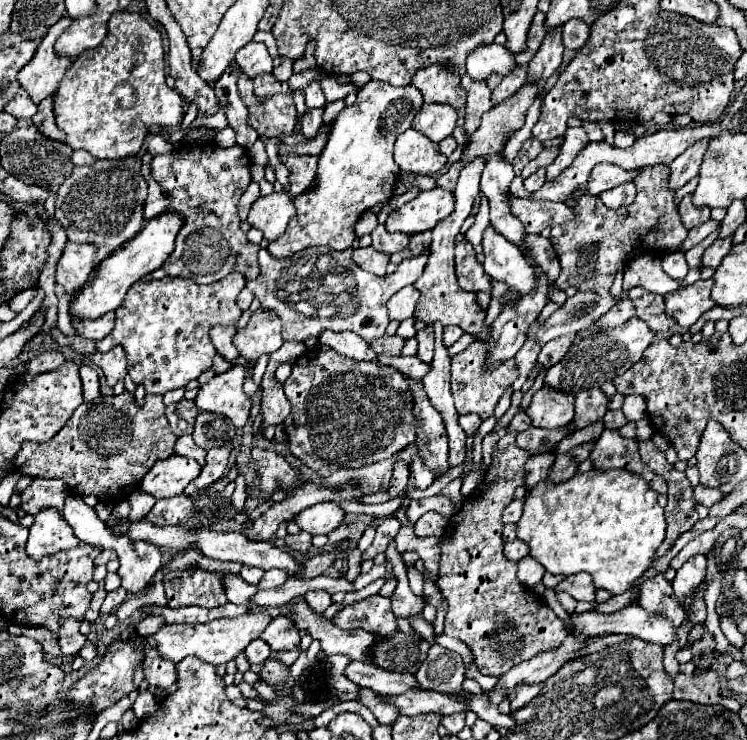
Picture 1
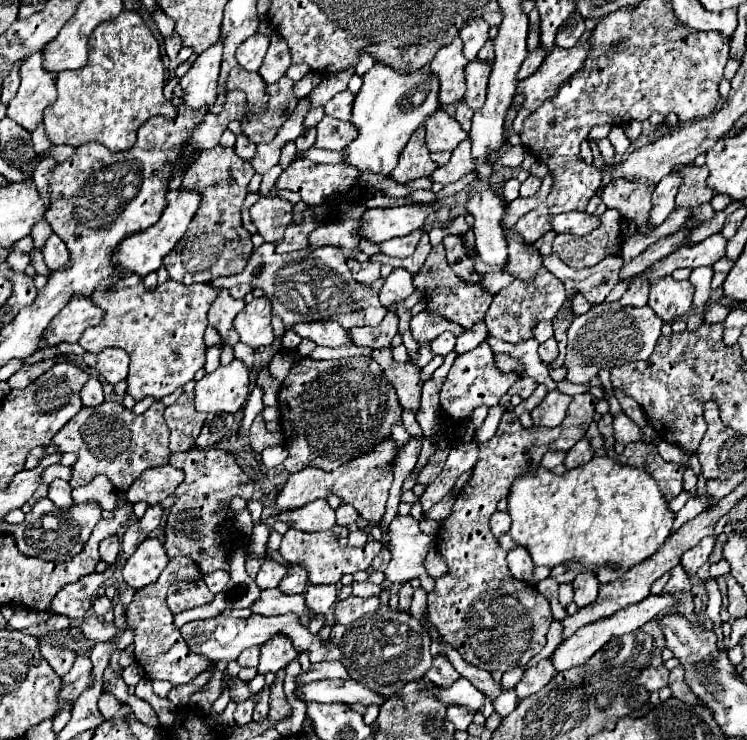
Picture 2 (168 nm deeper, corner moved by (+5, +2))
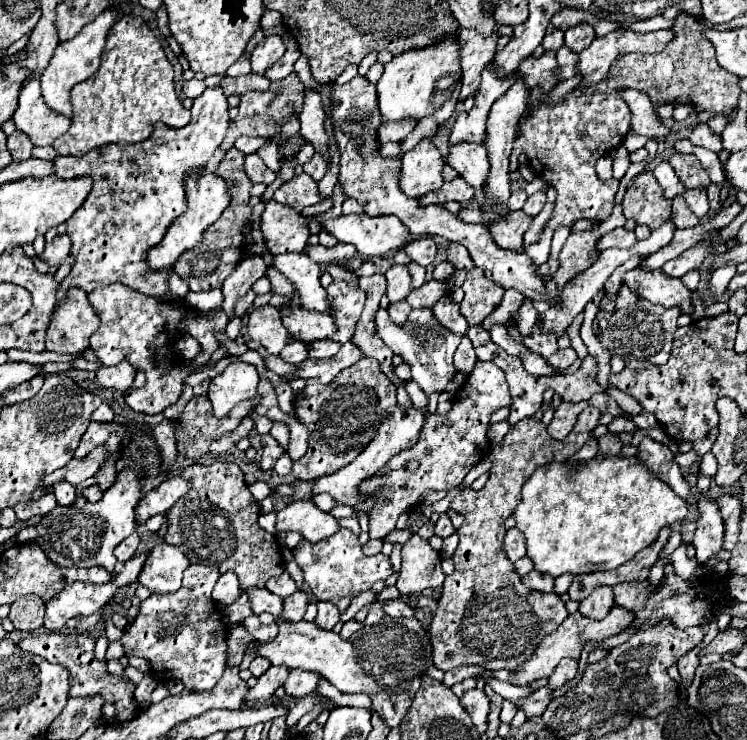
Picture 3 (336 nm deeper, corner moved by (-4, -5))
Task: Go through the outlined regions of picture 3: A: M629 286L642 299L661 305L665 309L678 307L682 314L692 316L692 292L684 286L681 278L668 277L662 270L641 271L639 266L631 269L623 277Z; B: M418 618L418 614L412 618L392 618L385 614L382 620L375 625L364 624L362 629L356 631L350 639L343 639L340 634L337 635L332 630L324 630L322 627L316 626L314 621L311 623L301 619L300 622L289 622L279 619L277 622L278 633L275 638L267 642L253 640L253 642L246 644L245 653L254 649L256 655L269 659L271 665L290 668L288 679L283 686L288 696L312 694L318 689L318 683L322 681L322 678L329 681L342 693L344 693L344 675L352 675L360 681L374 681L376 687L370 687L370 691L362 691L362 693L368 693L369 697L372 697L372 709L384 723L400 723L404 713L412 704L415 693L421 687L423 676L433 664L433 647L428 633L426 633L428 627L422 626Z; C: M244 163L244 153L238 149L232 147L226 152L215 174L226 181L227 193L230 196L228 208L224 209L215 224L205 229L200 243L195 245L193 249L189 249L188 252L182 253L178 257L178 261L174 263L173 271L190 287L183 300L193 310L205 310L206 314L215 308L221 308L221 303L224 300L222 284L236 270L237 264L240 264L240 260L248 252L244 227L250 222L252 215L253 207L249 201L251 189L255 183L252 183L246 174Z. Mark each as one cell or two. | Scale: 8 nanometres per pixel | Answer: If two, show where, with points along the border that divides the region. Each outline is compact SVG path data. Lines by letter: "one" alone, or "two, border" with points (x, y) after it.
A: one
B: two, border (291, 669), (313, 670), (323, 677)
C: two, border (221, 288), (215, 287), (205, 291), (189, 291)

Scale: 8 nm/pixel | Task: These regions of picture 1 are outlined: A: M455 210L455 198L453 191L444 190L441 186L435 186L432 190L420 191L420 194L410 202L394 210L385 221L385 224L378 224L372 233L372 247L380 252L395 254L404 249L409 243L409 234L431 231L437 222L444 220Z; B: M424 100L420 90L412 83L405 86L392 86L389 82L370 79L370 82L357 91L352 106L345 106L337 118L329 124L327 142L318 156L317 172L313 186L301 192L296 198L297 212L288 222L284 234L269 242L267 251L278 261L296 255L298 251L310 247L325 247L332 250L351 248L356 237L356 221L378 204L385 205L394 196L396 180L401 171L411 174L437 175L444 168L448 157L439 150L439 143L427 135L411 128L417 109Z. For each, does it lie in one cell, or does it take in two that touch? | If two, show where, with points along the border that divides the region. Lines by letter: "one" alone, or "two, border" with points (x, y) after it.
A: two, border (385, 224), (389, 231), (399, 231), (408, 235)
B: two, border (410, 128), (405, 129), (393, 143), (392, 156), (401, 170)

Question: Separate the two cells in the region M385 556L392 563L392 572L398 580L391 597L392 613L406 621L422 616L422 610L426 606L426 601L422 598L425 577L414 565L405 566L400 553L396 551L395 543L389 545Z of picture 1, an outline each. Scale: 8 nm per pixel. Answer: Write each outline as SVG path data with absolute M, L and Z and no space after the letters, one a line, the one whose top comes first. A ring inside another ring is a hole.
M395 543L389 545L389 548L385 551L385 556L392 563L392 572L394 572L394 576L398 580L396 590L394 590L391 597L392 613L397 618L402 618L406 621L410 621L411 618L416 618L416 616L422 616L426 601L424 601L424 598L414 594L410 589L405 572L406 567L400 553L396 551Z
M411 565L411 566L405 566L406 567L406 574L408 577L408 583L410 585L410 589L412 590L412 592L414 592L414 594L422 597L423 594L423 586L424 586L424 578L423 574L421 574L421 572L419 572L418 570L416 570L415 566Z

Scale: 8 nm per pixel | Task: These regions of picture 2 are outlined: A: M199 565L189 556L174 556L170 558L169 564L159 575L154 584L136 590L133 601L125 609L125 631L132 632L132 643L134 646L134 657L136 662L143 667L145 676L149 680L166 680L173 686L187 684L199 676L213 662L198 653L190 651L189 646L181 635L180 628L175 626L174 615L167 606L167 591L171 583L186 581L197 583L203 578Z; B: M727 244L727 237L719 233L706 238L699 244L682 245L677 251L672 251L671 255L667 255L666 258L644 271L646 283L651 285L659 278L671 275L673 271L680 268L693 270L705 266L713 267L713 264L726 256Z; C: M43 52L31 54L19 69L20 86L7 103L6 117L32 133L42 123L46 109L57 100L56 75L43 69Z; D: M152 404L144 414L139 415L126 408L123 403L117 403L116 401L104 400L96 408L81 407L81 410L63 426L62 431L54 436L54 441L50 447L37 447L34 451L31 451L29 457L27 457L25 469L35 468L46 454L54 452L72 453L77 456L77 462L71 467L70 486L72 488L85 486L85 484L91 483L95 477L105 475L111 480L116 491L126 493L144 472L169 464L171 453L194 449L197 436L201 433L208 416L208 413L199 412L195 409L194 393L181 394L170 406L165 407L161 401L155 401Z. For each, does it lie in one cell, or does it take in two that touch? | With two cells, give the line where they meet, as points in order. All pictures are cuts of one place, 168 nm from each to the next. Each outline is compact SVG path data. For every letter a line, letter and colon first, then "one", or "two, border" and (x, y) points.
A: one
B: one
C: one
D: two, border (165, 407), (163, 419), (169, 431), (169, 449), (172, 452)

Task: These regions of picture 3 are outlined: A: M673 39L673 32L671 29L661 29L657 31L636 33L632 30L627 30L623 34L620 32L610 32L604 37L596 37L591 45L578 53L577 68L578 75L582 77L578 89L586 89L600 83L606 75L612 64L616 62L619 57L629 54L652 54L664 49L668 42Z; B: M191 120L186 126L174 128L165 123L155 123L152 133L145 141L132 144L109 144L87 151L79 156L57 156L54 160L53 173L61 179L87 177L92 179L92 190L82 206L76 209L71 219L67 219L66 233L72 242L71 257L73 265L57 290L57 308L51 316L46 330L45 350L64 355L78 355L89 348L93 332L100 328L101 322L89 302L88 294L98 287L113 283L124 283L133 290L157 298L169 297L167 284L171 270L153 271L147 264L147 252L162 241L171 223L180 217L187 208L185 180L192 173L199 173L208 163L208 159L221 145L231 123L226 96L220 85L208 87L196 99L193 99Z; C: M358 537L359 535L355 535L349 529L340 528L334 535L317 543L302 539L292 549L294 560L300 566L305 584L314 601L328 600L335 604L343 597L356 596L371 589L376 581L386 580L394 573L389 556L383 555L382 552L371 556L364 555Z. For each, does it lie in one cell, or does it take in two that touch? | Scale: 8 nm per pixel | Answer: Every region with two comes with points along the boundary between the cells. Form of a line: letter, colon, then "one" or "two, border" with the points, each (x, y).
A: one
B: two, border (87, 294), (80, 287), (74, 286), (67, 291), (64, 298), (57, 304)
C: one

